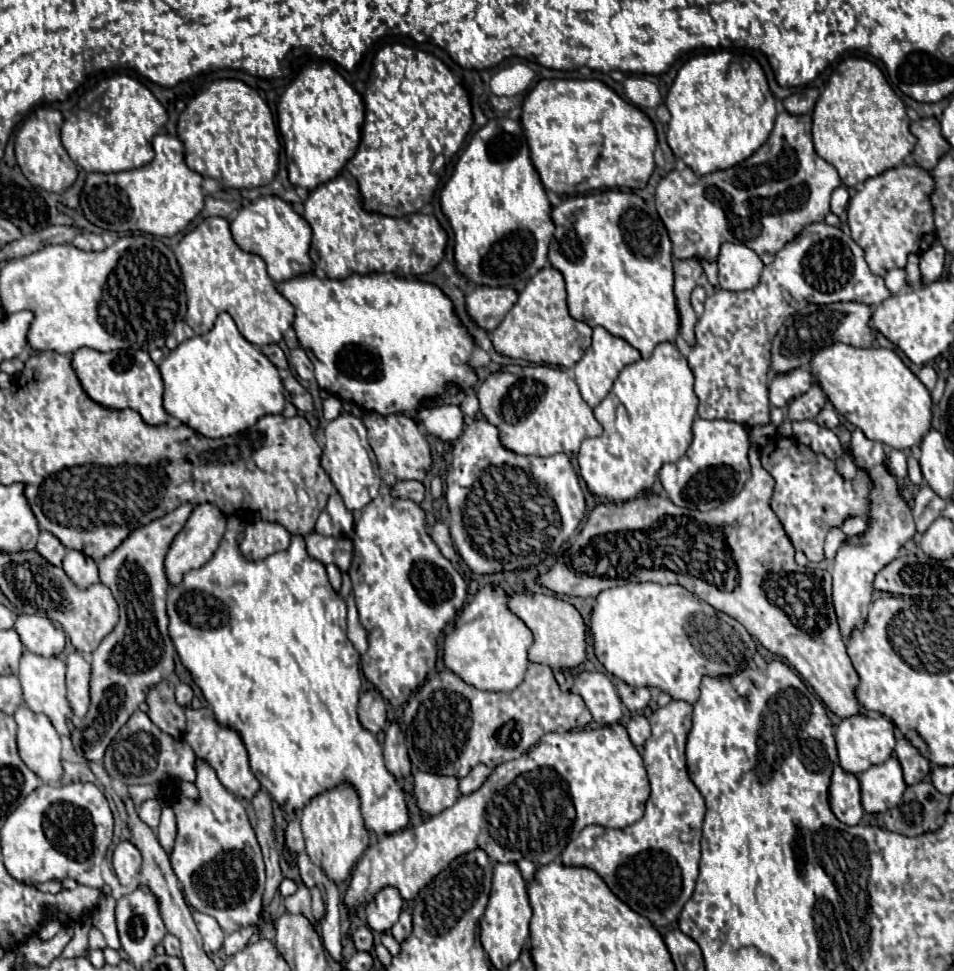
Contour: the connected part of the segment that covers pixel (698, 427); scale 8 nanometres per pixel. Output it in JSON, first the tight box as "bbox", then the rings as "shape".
{"bbox":[660,417,750,511],"shape":[[[696,417],[692,425],[694,443],[690,443],[686,455],[674,463],[666,463],[660,469],[660,481],[668,493],[668,497],[688,509],[708,511],[730,497],[738,495],[744,483],[750,477],[750,463],[748,463],[748,449],[750,437],[744,425],[724,419],[700,419]]]}

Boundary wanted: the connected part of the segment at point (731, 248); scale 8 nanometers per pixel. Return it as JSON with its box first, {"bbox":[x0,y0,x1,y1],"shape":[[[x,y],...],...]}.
{"bbox":[718,243,764,291],"shape":[[[724,243],[718,257],[718,285],[726,291],[746,291],[758,285],[764,265],[760,257],[738,243]]]}

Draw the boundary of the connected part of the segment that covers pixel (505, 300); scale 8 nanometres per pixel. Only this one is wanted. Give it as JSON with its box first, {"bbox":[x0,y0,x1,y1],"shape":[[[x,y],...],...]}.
{"bbox":[466,285,518,331],"shape":[[[478,285],[474,291],[468,293],[466,305],[468,305],[470,317],[482,329],[492,331],[498,327],[504,315],[512,309],[516,299],[518,299],[518,293],[512,287],[490,289],[488,285]]]}

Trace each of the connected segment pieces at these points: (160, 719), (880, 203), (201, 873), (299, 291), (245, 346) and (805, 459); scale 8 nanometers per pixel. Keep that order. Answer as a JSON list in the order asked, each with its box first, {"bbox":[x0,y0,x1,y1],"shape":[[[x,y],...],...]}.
[{"bbox":[148,683,186,739],"shape":[[[162,683],[160,687],[152,689],[148,693],[148,717],[152,719],[154,725],[158,725],[164,733],[168,733],[174,739],[182,739],[184,729],[186,729],[186,715],[182,707],[176,703],[174,693],[168,691],[170,685]]]},{"bbox":[848,163,934,277],"shape":[[[914,163],[870,177],[864,187],[850,197],[848,227],[852,239],[862,247],[866,263],[874,275],[884,277],[890,269],[902,269],[910,253],[922,255],[934,241],[934,207],[930,195],[934,193],[934,179],[928,171]]]},{"bbox":[170,759,266,933],"shape":[[[196,759],[196,787],[200,801],[188,797],[172,801],[178,821],[178,837],[170,855],[172,869],[182,881],[188,903],[196,911],[212,915],[226,933],[256,925],[262,911],[266,875],[262,851],[244,803],[218,781],[214,769],[204,759]]]},{"bbox":[278,273,476,415],"shape":[[[308,273],[308,275],[300,275],[300,277],[294,277],[290,281],[284,281],[280,283],[278,287],[278,293],[282,293],[296,309],[296,319],[294,319],[294,331],[298,335],[298,341],[302,345],[302,349],[306,351],[306,355],[310,357],[310,361],[314,363],[314,373],[316,373],[316,381],[320,385],[320,389],[340,397],[342,401],[346,403],[354,403],[356,407],[360,409],[366,409],[366,411],[374,411],[374,413],[380,413],[380,415],[392,415],[392,413],[408,413],[408,411],[414,411],[424,399],[434,399],[434,397],[440,397],[446,387],[450,385],[456,385],[460,387],[462,391],[468,391],[472,387],[476,387],[476,373],[474,369],[470,367],[470,355],[472,351],[476,349],[474,345],[474,339],[468,335],[466,327],[460,323],[460,319],[456,317],[454,313],[454,305],[452,301],[432,283],[424,283],[424,281],[418,281],[418,279],[404,279],[404,277],[398,277],[394,273],[370,273],[370,275],[350,275],[348,279],[344,281],[338,281],[338,279],[320,279],[316,277],[314,273]]]},{"bbox":[160,313,284,437],"shape":[[[220,313],[214,327],[206,335],[198,335],[180,343],[160,365],[164,379],[164,409],[180,419],[184,425],[202,433],[204,437],[230,437],[252,427],[262,415],[282,413],[284,409],[284,387],[274,363],[252,343],[248,343],[238,331],[234,319],[228,313]]]},{"bbox":[760,435,870,561],"shape":[[[776,435],[772,437],[764,449],[760,449],[762,467],[774,477],[776,487],[772,495],[772,509],[778,515],[780,523],[784,525],[786,535],[790,537],[792,545],[800,549],[808,561],[822,561],[824,559],[824,537],[828,529],[840,527],[844,519],[868,513],[868,491],[870,483],[864,477],[856,477],[852,481],[842,479],[836,473],[834,461],[826,459],[822,453],[814,453],[804,443]]]}]

